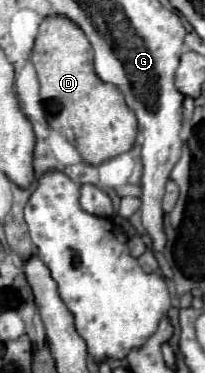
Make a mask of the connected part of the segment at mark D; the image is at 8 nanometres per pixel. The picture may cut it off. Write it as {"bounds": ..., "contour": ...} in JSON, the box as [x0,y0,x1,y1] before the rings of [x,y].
{"bounds":[31,16,137,164],"contour":[[[63,16],[45,18],[39,26],[31,62],[39,76],[41,100],[47,110],[47,120],[49,120],[51,128],[55,128],[59,134],[63,134],[79,150],[81,158],[87,164],[101,164],[109,158],[115,158],[115,156],[131,150],[131,146],[135,144],[135,138],[137,138],[135,114],[131,112],[131,108],[127,108],[119,88],[99,80],[99,76],[95,74],[93,64],[91,64],[91,44],[89,44],[87,36],[83,36],[83,30],[77,24],[71,24],[71,20],[67,20]]]}

